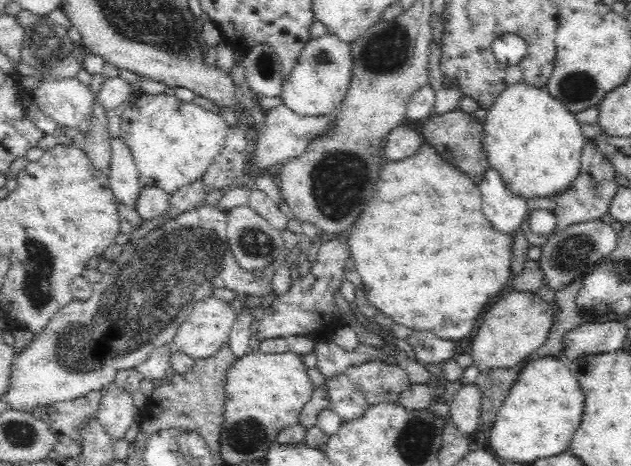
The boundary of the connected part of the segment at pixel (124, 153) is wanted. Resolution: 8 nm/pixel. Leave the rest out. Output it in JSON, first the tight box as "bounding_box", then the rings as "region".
{"bounding_box":[108,137,143,208],"region":[[[119,137],[111,138],[110,155],[108,176],[115,199],[135,208],[143,187],[139,184],[134,156]]]}

